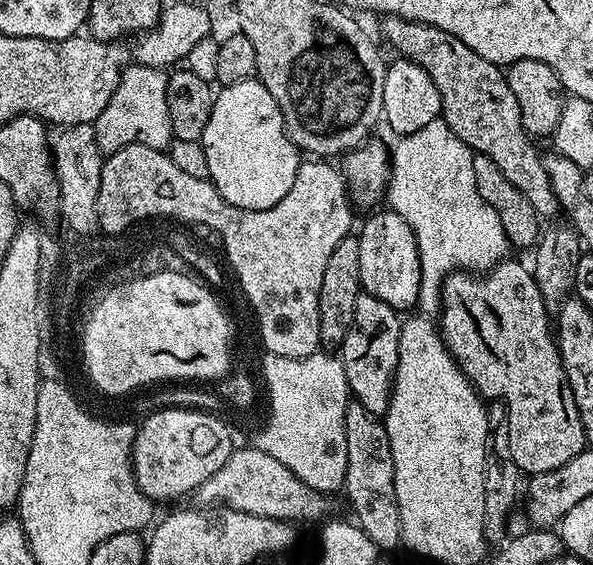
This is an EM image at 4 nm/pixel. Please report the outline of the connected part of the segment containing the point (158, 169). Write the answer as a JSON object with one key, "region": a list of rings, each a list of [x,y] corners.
{"region":[[[126,144],[121,150],[110,153],[103,161],[103,169],[101,170],[101,190],[99,191],[99,227],[107,227],[110,230],[118,230],[123,228],[128,221],[141,219],[154,212],[169,212],[175,215],[186,216],[187,219],[204,220],[204,223],[215,225],[224,232],[227,238],[228,248],[231,251],[231,258],[235,261],[235,266],[239,269],[242,276],[243,284],[246,284],[247,292],[250,293],[251,300],[254,300],[259,314],[262,316],[263,332],[266,339],[262,342],[262,347],[267,352],[272,352],[285,358],[305,358],[320,351],[321,341],[319,339],[319,291],[321,290],[321,278],[325,274],[325,266],[329,262],[329,254],[333,254],[333,250],[337,247],[337,242],[341,242],[344,236],[352,231],[351,228],[351,212],[353,213],[353,205],[351,198],[347,194],[347,182],[343,178],[343,173],[338,167],[335,168],[334,163],[328,162],[323,158],[307,158],[302,161],[295,175],[293,186],[289,186],[289,194],[285,194],[285,198],[281,198],[281,202],[277,202],[277,206],[273,206],[269,210],[245,210],[233,206],[229,202],[225,202],[225,198],[221,198],[221,194],[211,183],[210,179],[202,180],[201,178],[193,178],[190,174],[185,174],[178,166],[173,166],[170,155],[166,151],[158,148],[150,148],[149,146],[141,146],[140,144]]]}

